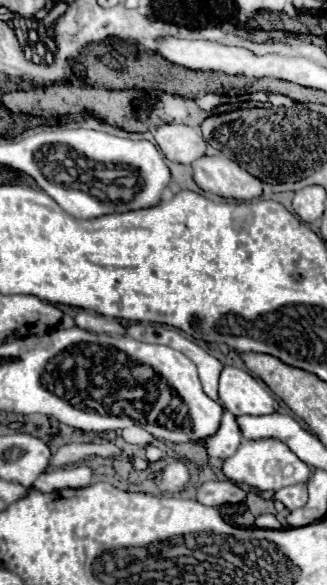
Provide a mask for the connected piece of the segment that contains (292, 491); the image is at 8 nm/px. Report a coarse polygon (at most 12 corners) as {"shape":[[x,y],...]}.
{"shape":[[292,484],[274,492],[272,500],[288,510],[304,506],[306,484]]}

